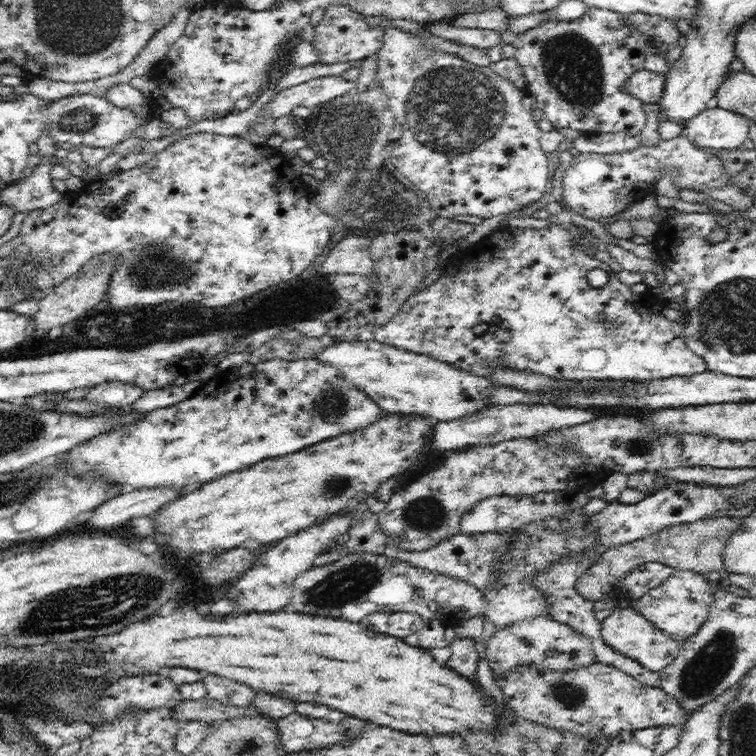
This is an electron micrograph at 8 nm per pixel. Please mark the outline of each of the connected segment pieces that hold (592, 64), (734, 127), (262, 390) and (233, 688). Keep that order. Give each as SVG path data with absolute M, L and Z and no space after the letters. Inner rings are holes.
M589 7L581 17L574 18L574 20L566 21L551 19L549 21L543 21L537 27L530 28L529 30L516 35L516 39L511 44L514 46L514 50L516 50L514 58L523 70L526 86L525 92L536 97L535 108L544 111L543 117L548 119L548 122L552 122L554 128L573 128L580 130L581 133L612 133L619 131L640 136L641 130L648 120L648 116L646 116L646 112L644 111L643 102L639 101L633 94L630 94L626 82L628 82L633 74L636 74L639 70L645 68L646 55L649 53L651 44L654 42L652 37L644 34L641 30L638 30L638 27L631 22L628 12L616 12L613 9L606 9L603 7Z
M712 104L683 125L683 134L700 148L718 150L748 146L750 121Z
M318 357L310 358L307 360L282 360L282 358L274 358L259 364L252 364L252 362L246 362L242 367L232 372L220 372L218 375L214 375L209 381L203 383L203 385L195 392L195 395L188 400L184 400L173 406L162 408L146 415L146 418L133 427L126 427L119 431L102 435L95 438L93 441L88 441L84 445L78 445L76 449L71 450L71 468L74 472L86 472L86 470L92 470L97 468L100 472L103 472L107 478L111 478L120 485L124 485L128 489L128 486L176 486L176 484L184 484L186 486L186 494L190 490L198 490L202 484L214 480L214 478L220 478L228 472L234 472L234 470L242 470L242 468L248 468L250 464L256 464L260 460L266 460L266 458L274 458L274 456L284 456L284 454L290 454L290 452L298 452L306 446L312 446L316 442L322 442L322 440L328 440L332 436L338 436L338 434L344 434L344 432L352 432L356 428L366 428L368 424L372 424L374 420L378 420L382 416L382 408L368 396L365 391L358 388L358 385L348 378L342 371L338 371L338 368L334 365L326 362L322 362Z
M206 674L204 688L207 696L224 703L234 703L236 707L249 707L254 704L254 690L246 684L240 684L232 678L218 676L218 674Z

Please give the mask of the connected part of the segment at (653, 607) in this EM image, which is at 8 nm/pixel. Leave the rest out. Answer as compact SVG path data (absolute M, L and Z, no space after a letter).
M676 569L660 586L637 600L637 604L641 607L641 615L653 622L656 628L683 643L696 634L706 622L712 601L712 593L708 590L708 581L704 579L703 574Z

